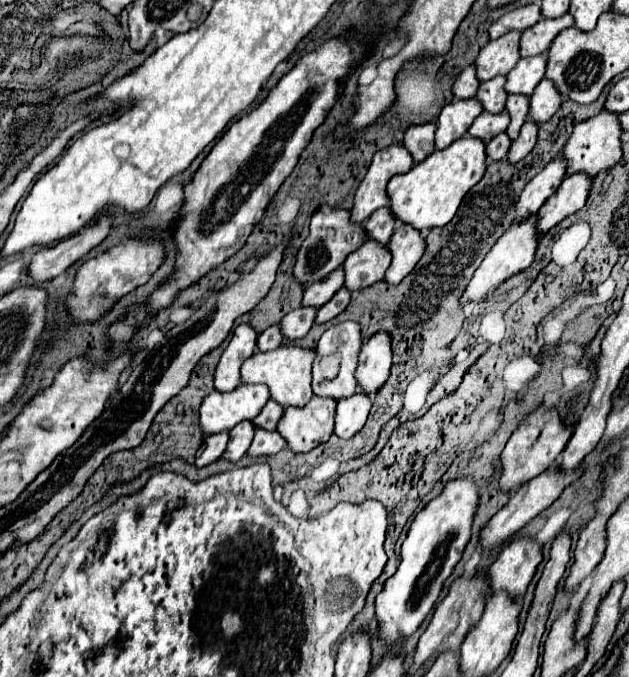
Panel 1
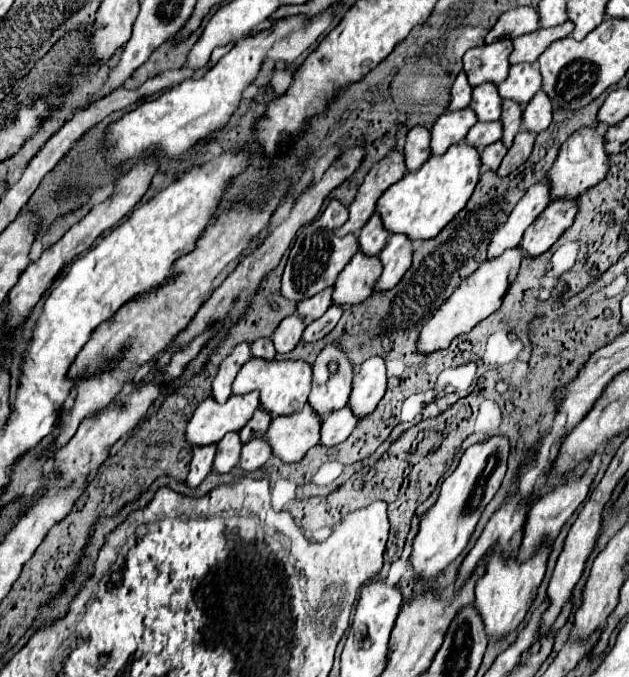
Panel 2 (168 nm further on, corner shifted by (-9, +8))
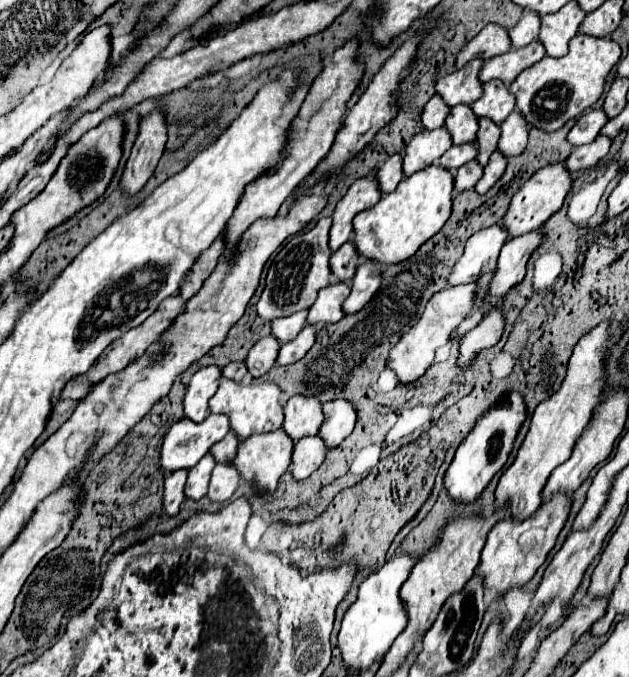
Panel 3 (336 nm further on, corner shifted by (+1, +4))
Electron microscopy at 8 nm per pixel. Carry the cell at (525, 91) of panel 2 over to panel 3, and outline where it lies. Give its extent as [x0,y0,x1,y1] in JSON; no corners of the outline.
[470,81,514,125]

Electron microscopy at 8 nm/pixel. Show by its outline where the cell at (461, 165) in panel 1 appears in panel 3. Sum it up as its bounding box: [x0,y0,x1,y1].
[352,165,454,265]

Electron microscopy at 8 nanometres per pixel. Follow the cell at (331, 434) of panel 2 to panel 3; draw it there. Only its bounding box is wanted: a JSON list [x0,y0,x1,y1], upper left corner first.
[290,437,326,481]

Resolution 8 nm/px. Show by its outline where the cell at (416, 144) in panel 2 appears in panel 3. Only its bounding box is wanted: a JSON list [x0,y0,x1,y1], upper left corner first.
[374,155,402,195]

